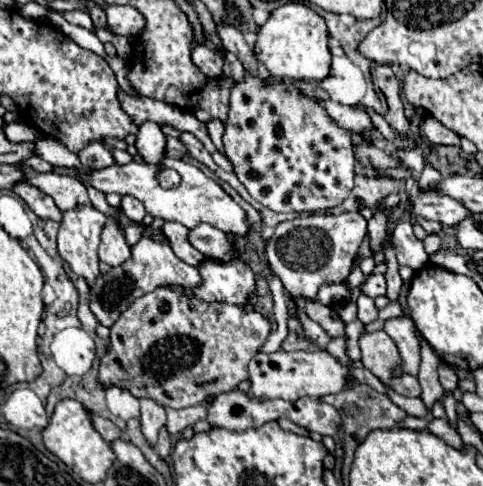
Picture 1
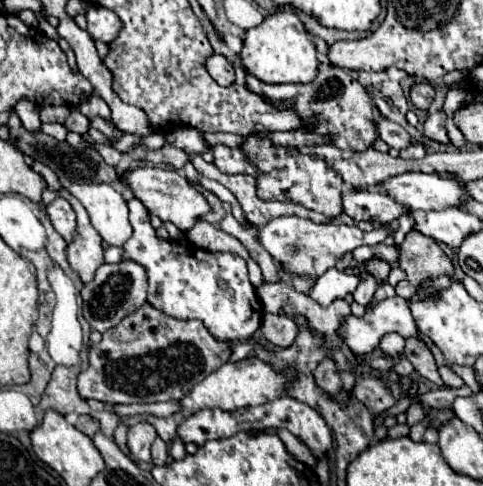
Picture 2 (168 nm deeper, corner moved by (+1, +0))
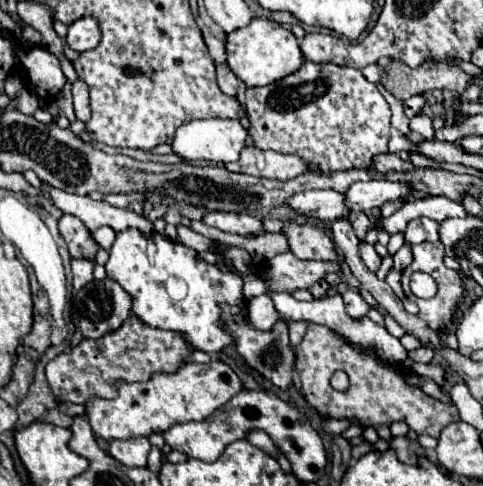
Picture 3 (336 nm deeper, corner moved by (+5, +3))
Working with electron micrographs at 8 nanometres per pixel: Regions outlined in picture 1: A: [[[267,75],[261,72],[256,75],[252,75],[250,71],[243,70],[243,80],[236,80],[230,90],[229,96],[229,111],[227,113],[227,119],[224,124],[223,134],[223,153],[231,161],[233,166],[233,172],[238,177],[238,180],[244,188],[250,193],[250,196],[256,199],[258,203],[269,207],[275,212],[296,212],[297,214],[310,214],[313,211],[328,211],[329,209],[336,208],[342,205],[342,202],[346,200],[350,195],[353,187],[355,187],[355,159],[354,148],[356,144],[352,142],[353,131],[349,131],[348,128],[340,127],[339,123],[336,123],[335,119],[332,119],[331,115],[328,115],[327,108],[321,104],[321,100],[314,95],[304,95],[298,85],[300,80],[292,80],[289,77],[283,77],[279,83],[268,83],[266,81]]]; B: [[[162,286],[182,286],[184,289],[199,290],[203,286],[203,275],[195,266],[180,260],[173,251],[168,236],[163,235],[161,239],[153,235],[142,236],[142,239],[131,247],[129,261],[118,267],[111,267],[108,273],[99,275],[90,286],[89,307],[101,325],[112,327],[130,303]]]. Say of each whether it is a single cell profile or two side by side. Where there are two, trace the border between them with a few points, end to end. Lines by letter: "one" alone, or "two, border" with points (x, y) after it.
A: one
B: one

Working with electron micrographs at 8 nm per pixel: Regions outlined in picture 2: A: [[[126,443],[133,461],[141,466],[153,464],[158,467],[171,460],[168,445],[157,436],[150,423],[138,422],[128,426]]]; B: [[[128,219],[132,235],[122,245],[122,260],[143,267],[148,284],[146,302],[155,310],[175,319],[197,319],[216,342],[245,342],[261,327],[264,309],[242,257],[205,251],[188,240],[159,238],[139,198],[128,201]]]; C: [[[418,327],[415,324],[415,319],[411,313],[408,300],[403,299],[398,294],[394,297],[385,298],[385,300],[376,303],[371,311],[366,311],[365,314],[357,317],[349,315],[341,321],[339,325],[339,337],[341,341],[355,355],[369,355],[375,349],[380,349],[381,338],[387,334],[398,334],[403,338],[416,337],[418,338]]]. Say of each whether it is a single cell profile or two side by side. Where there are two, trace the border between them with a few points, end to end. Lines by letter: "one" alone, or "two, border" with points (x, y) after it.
A: two, border (157, 436), (150, 448), (152, 463)
B: one
C: one

